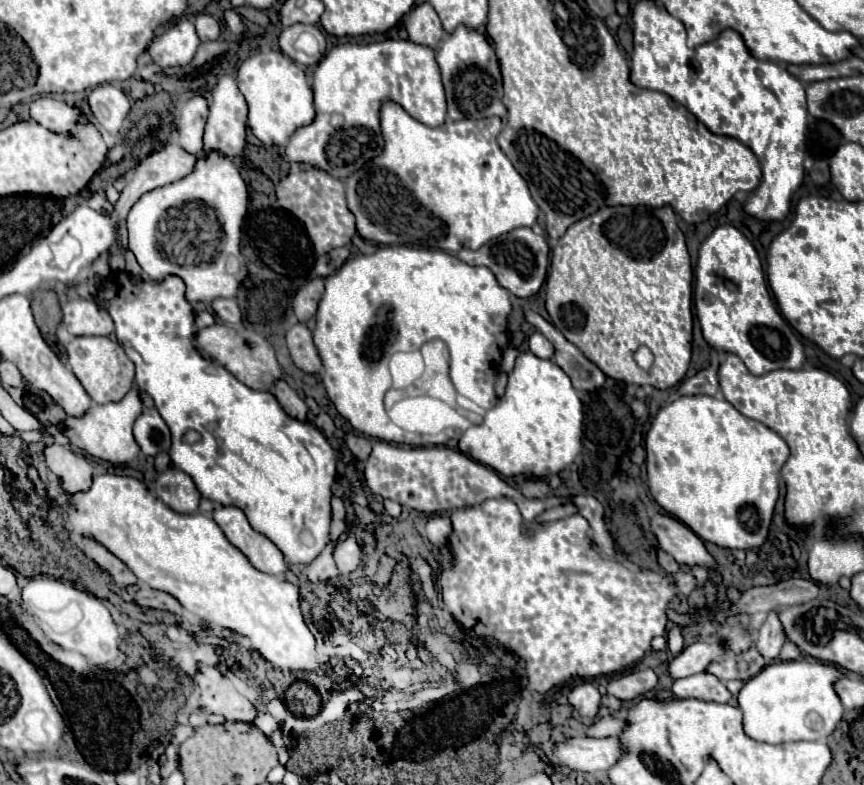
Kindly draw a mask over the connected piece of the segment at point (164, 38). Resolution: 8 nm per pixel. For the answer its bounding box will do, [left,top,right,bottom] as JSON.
[148,18,200,68]

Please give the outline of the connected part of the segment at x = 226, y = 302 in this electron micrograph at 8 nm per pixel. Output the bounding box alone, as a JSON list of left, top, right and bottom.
[212,298,242,324]

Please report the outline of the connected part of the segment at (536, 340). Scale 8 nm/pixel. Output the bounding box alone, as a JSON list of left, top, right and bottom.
[528,332,554,360]

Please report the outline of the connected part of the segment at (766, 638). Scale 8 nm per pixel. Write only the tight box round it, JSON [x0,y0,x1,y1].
[756,612,786,660]

